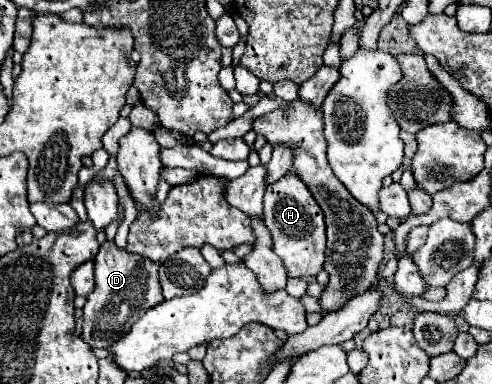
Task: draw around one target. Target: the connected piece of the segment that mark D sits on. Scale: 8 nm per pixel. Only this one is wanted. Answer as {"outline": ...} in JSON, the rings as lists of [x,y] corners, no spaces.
{"outline":[[[105,240],[95,258],[95,290],[89,294],[83,308],[83,340],[91,348],[111,348],[131,328],[131,320],[137,320],[141,312],[163,302],[157,282],[159,262],[141,254],[131,254],[119,248],[113,240]]]}

